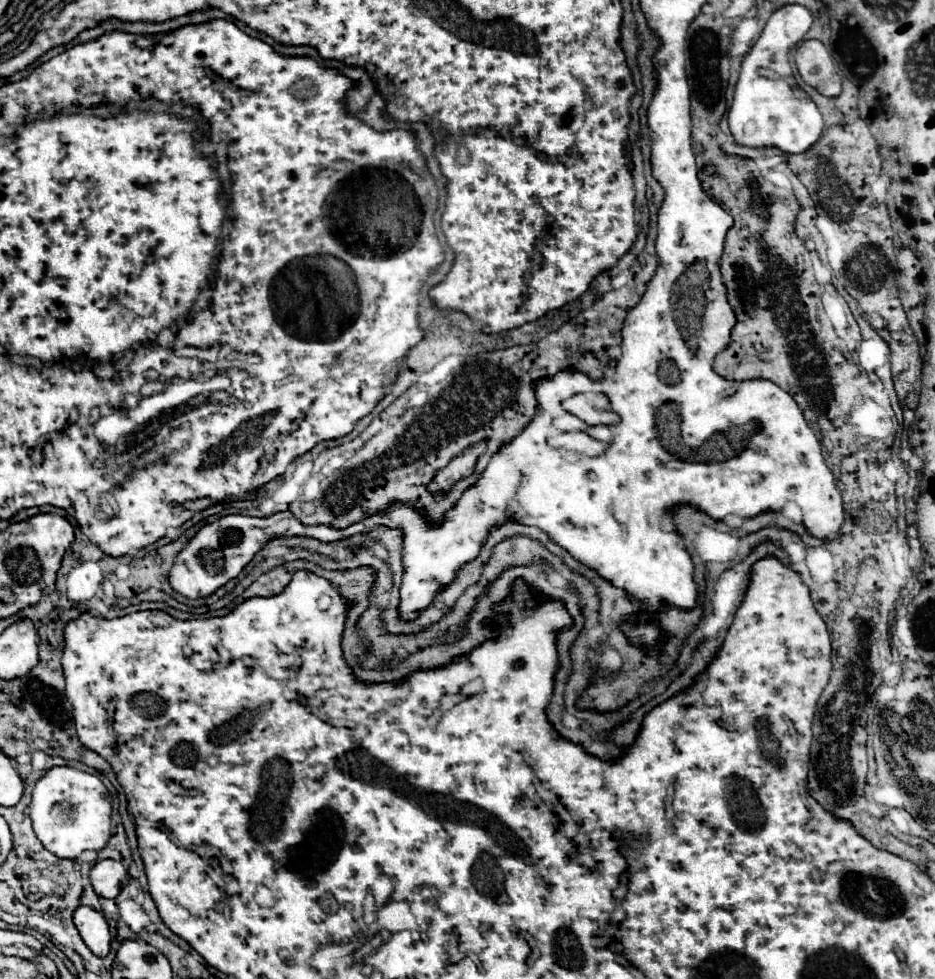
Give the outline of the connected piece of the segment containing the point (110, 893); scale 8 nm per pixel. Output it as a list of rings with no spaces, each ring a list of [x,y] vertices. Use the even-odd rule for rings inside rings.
[[[97,860],[91,870],[91,884],[93,890],[101,898],[115,898],[119,896],[121,888],[127,884],[129,874],[125,866],[117,860]]]

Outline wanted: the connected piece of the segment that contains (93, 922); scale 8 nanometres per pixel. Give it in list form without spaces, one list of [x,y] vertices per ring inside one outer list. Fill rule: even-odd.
[[[79,906],[73,914],[73,922],[75,922],[83,942],[95,956],[103,958],[109,954],[109,950],[111,950],[109,924],[99,910],[93,910],[89,906]]]

